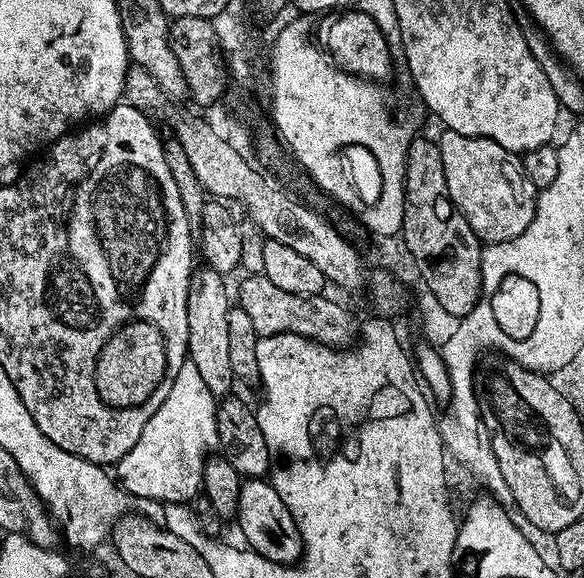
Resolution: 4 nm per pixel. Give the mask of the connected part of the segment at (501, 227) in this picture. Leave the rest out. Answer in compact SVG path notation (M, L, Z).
M450 130L440 133L437 143L441 150L441 166L445 166L445 186L449 190L449 198L465 222L469 222L475 237L484 245L509 242L509 238L517 238L517 234L521 234L525 226L533 222L537 195L537 189L525 174L522 159L516 153L505 150L505 146L497 146L497 142L489 138L466 136Z

